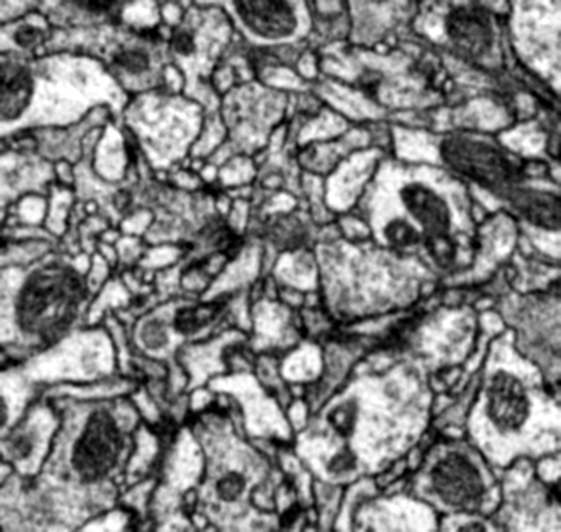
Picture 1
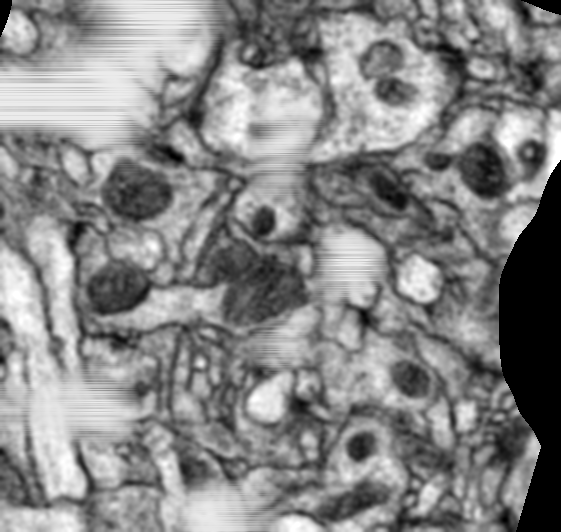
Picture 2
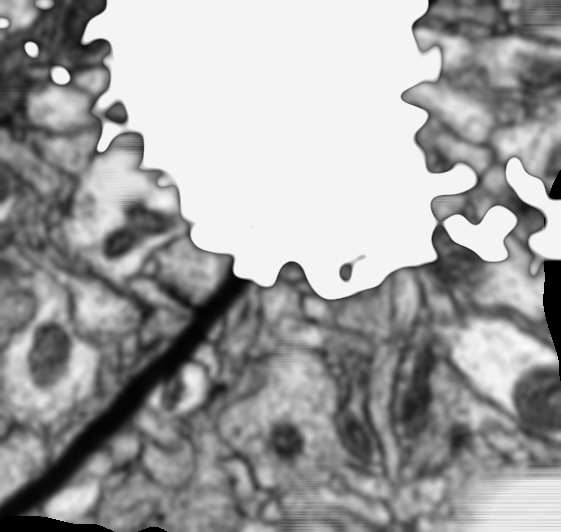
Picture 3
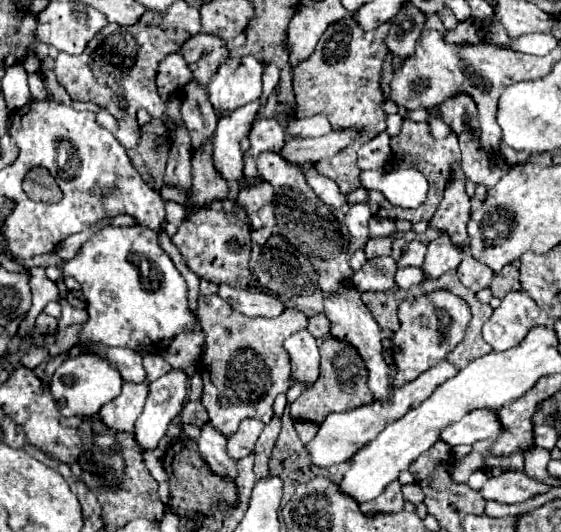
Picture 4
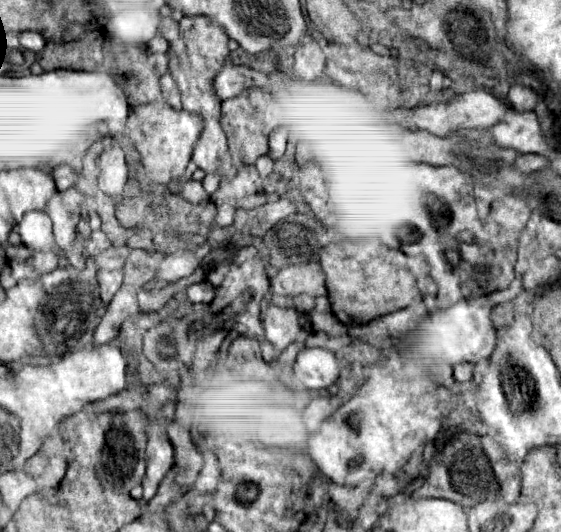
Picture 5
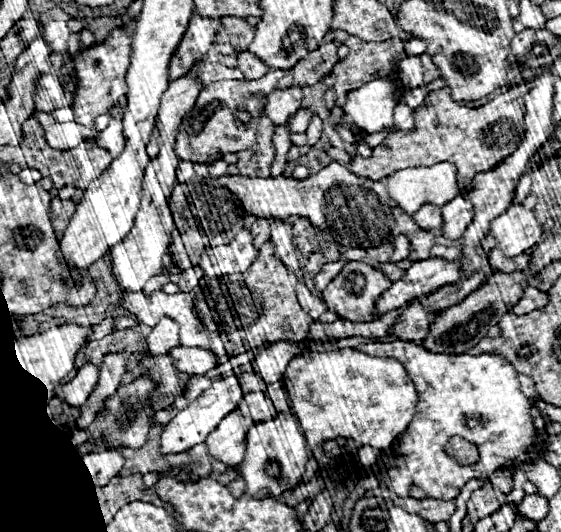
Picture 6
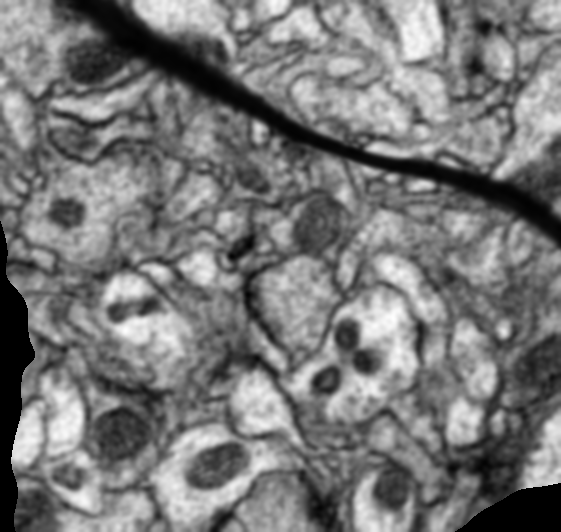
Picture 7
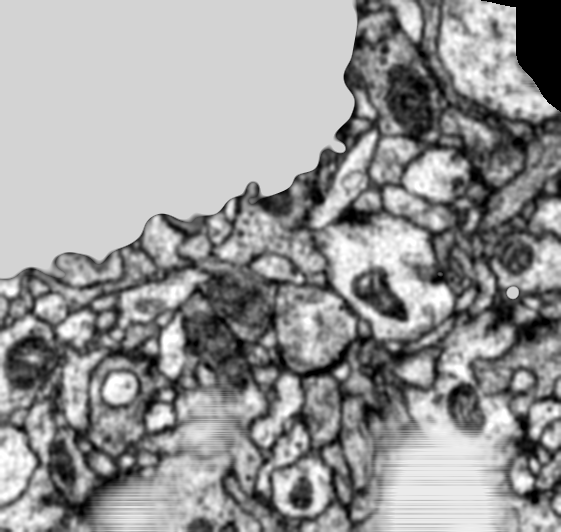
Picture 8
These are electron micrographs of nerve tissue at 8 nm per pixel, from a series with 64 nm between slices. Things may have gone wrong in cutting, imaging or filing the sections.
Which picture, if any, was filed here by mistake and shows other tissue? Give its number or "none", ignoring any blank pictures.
none

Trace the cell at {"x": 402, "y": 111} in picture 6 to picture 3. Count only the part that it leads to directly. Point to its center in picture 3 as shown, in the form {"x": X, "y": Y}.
{"x": 316, "y": 310}

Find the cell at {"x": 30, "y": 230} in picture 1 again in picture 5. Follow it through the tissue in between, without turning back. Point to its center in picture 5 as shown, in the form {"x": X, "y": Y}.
{"x": 18, "y": 254}

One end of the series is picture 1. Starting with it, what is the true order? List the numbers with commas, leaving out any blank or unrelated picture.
1, 5, 7, 3, 8, 4, 2, 6

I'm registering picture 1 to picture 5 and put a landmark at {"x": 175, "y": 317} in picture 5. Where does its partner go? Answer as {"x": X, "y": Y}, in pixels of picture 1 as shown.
{"x": 166, "y": 305}

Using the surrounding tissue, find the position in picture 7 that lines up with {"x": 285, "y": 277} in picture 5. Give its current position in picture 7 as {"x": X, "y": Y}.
{"x": 282, "y": 221}

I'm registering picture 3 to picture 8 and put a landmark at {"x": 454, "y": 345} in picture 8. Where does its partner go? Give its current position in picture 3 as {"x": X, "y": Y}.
{"x": 55, "y": 280}

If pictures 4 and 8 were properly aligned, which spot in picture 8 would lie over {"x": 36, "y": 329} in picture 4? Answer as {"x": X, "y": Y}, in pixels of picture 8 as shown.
{"x": 488, "y": 232}

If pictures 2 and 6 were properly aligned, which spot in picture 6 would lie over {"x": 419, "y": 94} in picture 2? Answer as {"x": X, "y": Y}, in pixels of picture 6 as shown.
{"x": 506, "y": 415}

